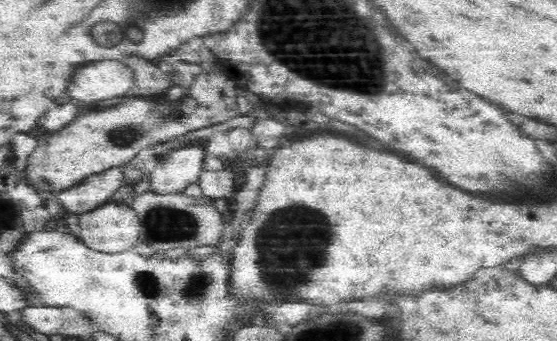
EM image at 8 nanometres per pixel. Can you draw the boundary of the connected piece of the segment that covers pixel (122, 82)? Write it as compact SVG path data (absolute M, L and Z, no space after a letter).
M102 61L100 65L88 65L74 77L74 85L68 87L72 99L82 103L98 103L106 99L125 99L136 85L135 71L118 61Z

